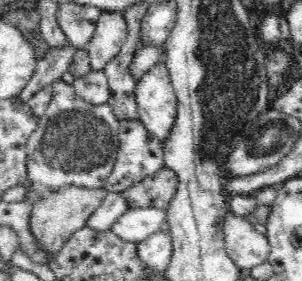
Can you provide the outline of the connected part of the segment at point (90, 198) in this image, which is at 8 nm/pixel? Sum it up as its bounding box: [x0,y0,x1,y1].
[30,186,108,256]

